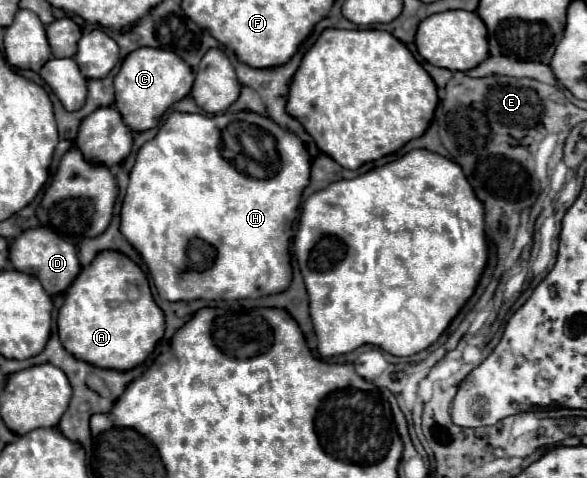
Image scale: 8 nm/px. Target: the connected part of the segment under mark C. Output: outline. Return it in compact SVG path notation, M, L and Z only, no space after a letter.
M138 48L126 56L120 72L114 78L116 102L114 106L122 114L124 122L134 130L150 130L158 126L162 114L178 100L190 94L194 84L194 72L174 52L162 48Z

